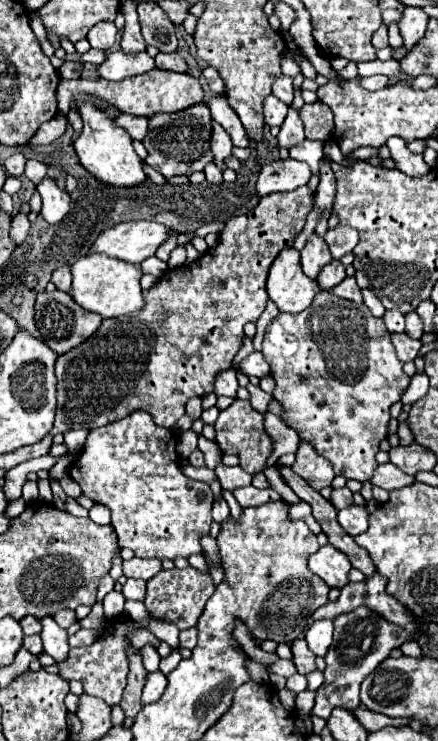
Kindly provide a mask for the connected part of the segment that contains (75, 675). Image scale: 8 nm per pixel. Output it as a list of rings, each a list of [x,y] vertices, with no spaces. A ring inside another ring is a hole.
[[[124,616],[108,620],[104,626],[104,632],[96,638],[94,644],[82,646],[82,648],[70,648],[68,660],[64,660],[64,664],[58,664],[62,678],[82,682],[84,694],[88,694],[88,696],[102,698],[110,706],[118,704],[122,698],[122,692],[126,688],[126,676],[128,676],[126,650],[130,646],[130,638],[128,638],[130,628],[144,628],[144,624],[134,622],[134,620],[126,620]]]

